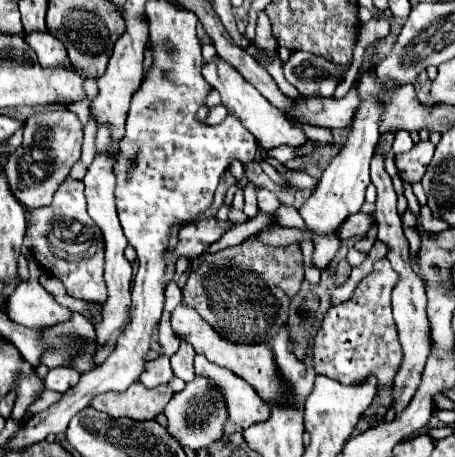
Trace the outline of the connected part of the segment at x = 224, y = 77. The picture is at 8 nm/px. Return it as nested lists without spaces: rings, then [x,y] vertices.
[[[215,55],[211,61],[207,61],[203,65],[201,73],[203,73],[205,81],[213,89],[217,89],[221,93],[221,99],[223,99],[223,105],[227,107],[227,111],[233,117],[237,117],[243,123],[243,127],[247,127],[257,137],[257,141],[261,143],[261,147],[265,147],[265,149],[273,149],[273,147],[279,147],[279,145],[299,147],[299,145],[305,143],[307,137],[303,135],[303,131],[297,129],[297,127],[293,127],[293,125],[289,125],[285,121],[283,113],[277,107],[273,107],[255,87],[251,87],[251,83],[247,83],[239,75],[239,71],[235,71],[235,67],[231,67],[231,63],[225,63],[225,59],[221,59],[219,55]]]

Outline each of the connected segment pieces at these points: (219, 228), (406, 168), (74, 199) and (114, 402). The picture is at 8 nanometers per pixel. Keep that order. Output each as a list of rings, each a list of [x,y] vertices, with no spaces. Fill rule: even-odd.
[[[207,217],[195,223],[187,223],[179,229],[179,243],[173,251],[167,251],[167,275],[165,275],[165,283],[169,283],[171,273],[173,273],[173,263],[179,257],[197,257],[201,255],[201,251],[215,243],[217,239],[221,239],[221,235],[225,235],[229,229],[233,227],[233,221],[219,221],[217,217]]]
[[[419,141],[413,145],[411,151],[395,157],[401,179],[405,179],[409,183],[421,181],[425,171],[427,171],[427,165],[431,163],[433,151],[435,151],[435,145],[431,141]]]
[[[67,177],[55,197],[53,203],[47,207],[39,207],[39,211],[29,211],[29,227],[27,237],[31,239],[31,251],[37,263],[55,275],[67,289],[69,295],[93,301],[93,303],[105,303],[107,299],[107,285],[97,283],[103,281],[103,237],[99,227],[95,227],[93,219],[87,215],[87,203],[83,195],[83,181]]]
[[[133,383],[125,393],[103,393],[91,401],[91,407],[103,411],[111,417],[129,417],[129,419],[155,419],[157,413],[171,401],[171,387],[161,385],[147,389],[143,383]]]

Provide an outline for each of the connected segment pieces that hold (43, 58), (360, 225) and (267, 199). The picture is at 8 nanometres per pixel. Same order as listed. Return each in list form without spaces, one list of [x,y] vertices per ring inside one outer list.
[[[29,33],[27,43],[31,49],[35,49],[41,67],[53,67],[69,61],[63,43],[59,43],[59,39],[55,39],[51,33]]]
[[[355,213],[355,215],[347,217],[347,219],[341,223],[341,227],[339,227],[339,231],[335,233],[335,237],[341,239],[341,241],[351,239],[351,237],[361,237],[361,235],[365,235],[365,233],[369,231],[371,225],[373,225],[373,217],[371,217],[371,215]]]
[[[265,187],[257,189],[257,201],[259,201],[259,211],[267,211],[267,213],[275,213],[277,207],[281,205],[279,199],[271,191],[267,191]]]

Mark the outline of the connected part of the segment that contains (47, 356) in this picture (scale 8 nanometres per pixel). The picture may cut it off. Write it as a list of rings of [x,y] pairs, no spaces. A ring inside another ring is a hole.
[[[73,311],[67,323],[57,323],[55,327],[37,329],[45,351],[41,363],[47,369],[73,367],[79,373],[87,373],[95,367],[93,355],[99,347],[93,323],[81,313]]]

